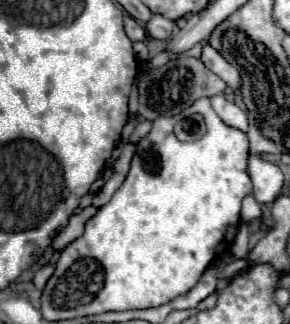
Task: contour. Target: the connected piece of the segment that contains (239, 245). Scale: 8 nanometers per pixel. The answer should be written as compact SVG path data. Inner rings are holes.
M247 225L239 227L231 251L233 251L233 257L247 259L247 255L249 255L249 229L247 229Z

